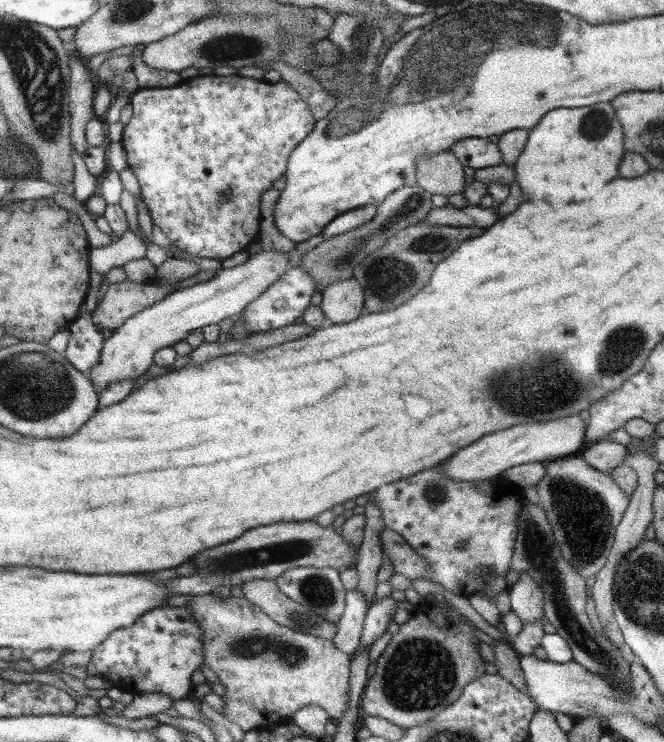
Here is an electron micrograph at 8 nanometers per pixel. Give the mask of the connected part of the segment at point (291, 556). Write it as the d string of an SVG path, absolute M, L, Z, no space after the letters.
M316 520L276 522L256 528L240 534L240 538L226 542L222 546L210 548L206 552L192 558L192 565L196 567L196 574L210 575L218 572L239 576L243 581L254 579L276 580L286 569L299 566L313 566L324 568L330 566L339 573L346 569L352 569L357 560L356 549L352 543L348 543L342 533L337 532L332 525L322 526Z

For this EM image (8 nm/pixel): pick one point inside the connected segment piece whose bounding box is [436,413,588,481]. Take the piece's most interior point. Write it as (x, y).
(540, 441)

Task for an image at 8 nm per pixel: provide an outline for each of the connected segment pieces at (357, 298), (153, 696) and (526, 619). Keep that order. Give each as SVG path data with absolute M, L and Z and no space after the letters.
M354 276L328 285L321 294L323 300L320 308L329 324L349 323L364 314L364 290Z
M158 692L136 693L133 700L126 708L120 712L120 715L128 720L138 720L140 718L162 717L169 708L174 706L174 698L168 694Z
M520 573L518 581L509 586L508 592L512 611L523 624L529 625L530 622L539 622L544 618L543 592L528 573Z

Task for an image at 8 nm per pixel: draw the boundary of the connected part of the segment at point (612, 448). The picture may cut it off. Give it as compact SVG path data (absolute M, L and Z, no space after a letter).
M596 441L580 455L596 470L603 473L611 471L626 463L628 448L624 444L613 441Z

